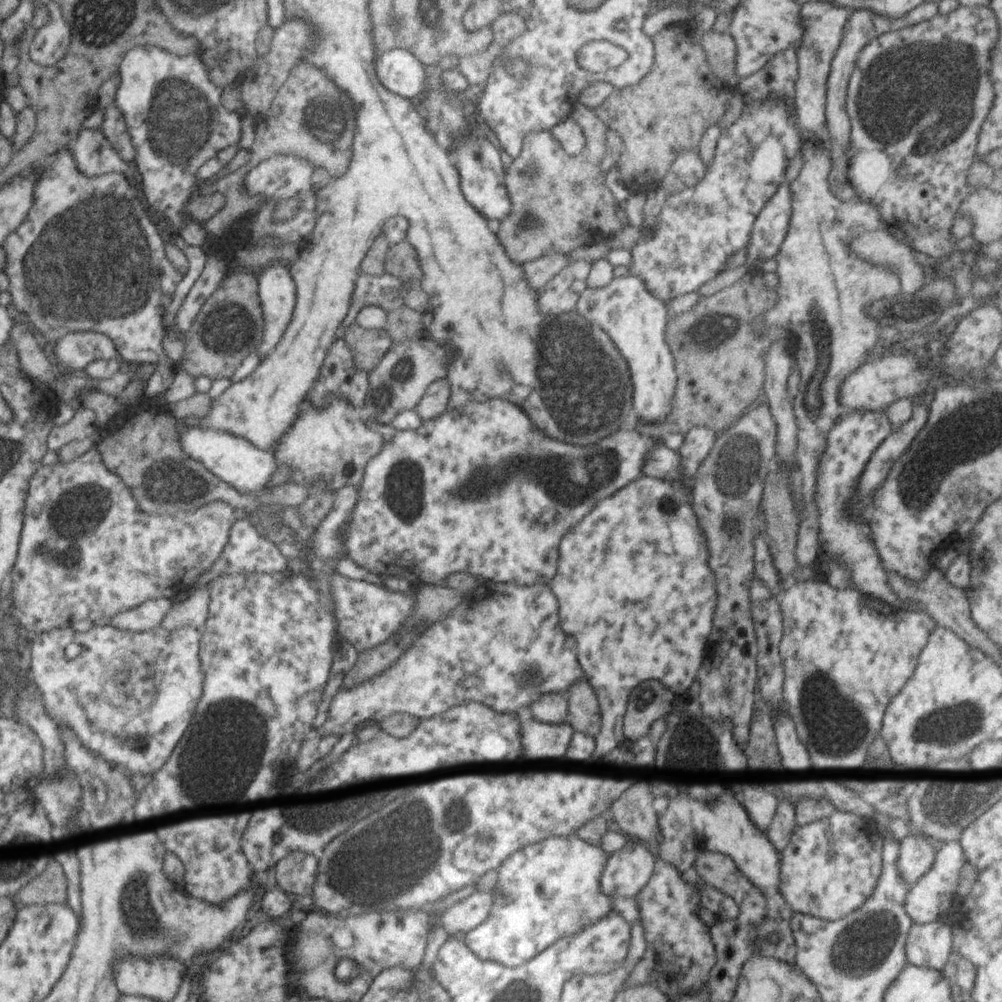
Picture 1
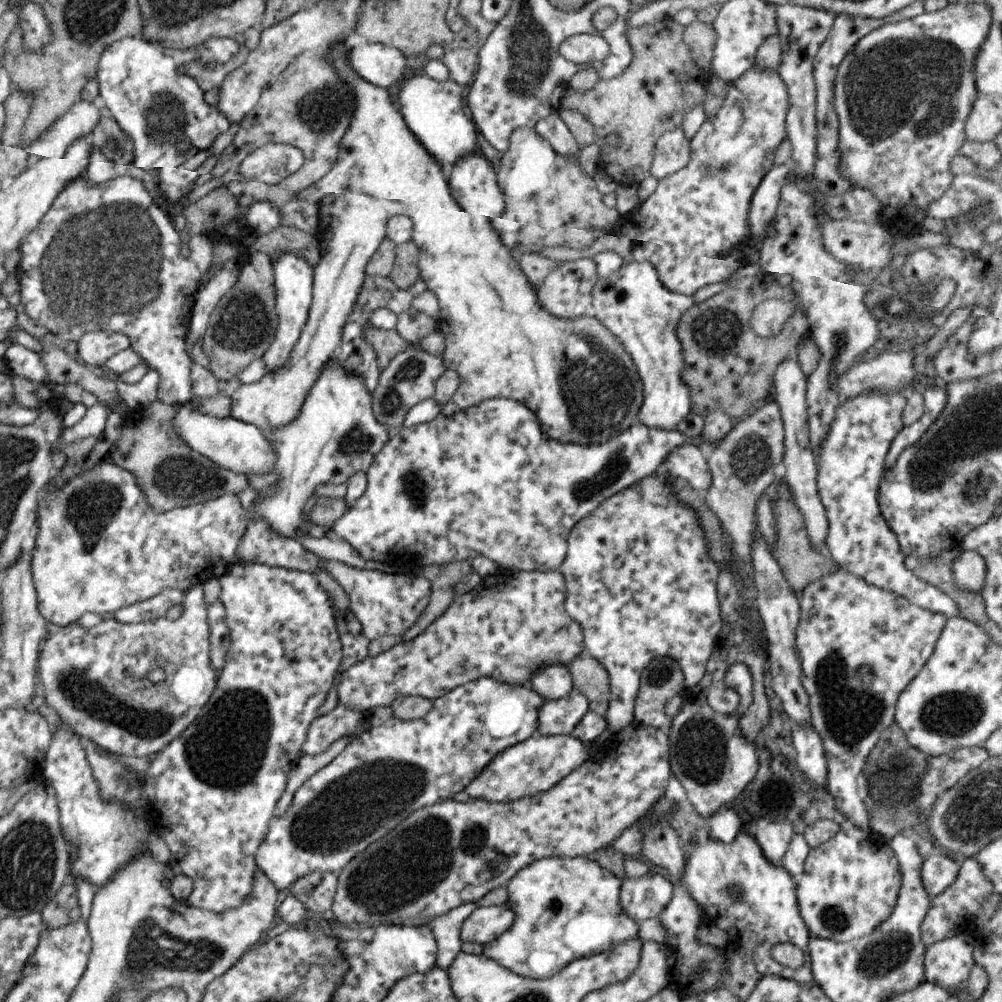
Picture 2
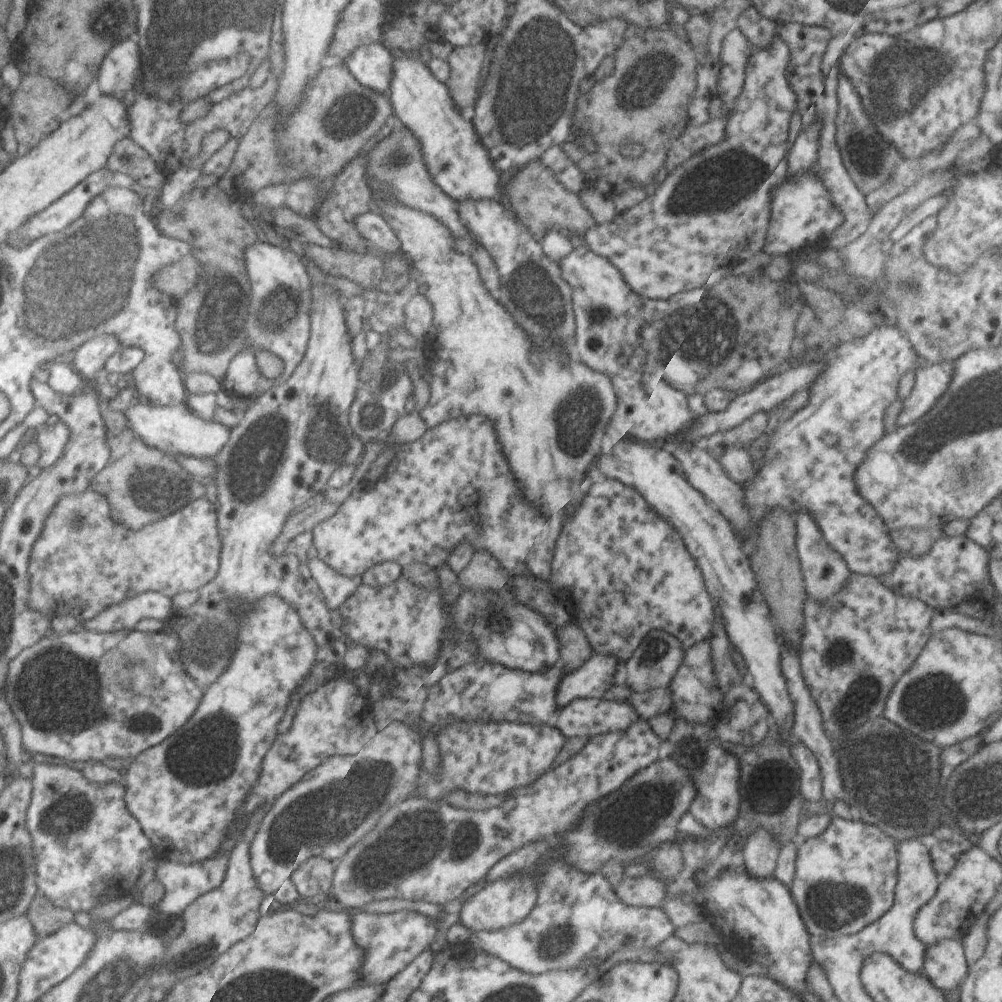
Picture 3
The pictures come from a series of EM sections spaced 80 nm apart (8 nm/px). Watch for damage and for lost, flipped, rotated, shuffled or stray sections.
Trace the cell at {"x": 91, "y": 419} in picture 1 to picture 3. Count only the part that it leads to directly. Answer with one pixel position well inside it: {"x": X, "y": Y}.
{"x": 53, "y": 440}

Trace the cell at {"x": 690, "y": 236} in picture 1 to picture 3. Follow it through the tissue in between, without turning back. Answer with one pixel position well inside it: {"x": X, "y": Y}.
{"x": 700, "y": 228}

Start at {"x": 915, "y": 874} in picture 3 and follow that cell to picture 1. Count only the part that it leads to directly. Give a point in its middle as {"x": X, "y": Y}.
{"x": 851, "y": 963}

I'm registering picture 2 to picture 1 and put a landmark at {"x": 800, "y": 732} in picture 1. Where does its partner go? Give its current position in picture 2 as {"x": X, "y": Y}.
{"x": 812, "y": 716}

